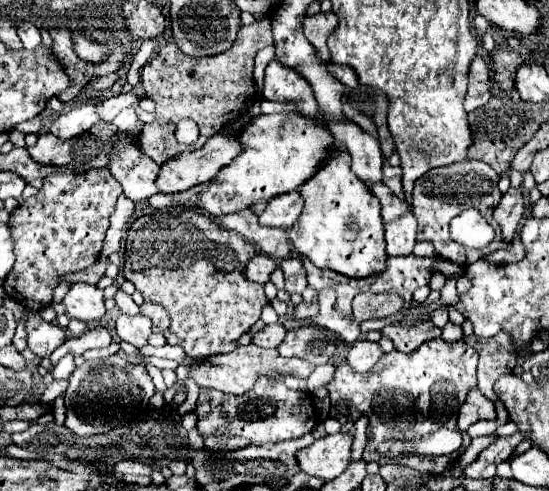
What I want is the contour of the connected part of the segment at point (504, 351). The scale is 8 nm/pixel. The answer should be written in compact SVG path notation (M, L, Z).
M499 333L491 339L479 339L477 335L465 337L465 341L479 351L479 389L481 393L491 399L495 403L497 409L497 421L505 423L507 421L507 411L503 407L503 403L499 401L499 397L493 393L493 383L505 375L511 373L517 365L517 355L515 355L515 347L511 345L511 339L505 333Z

